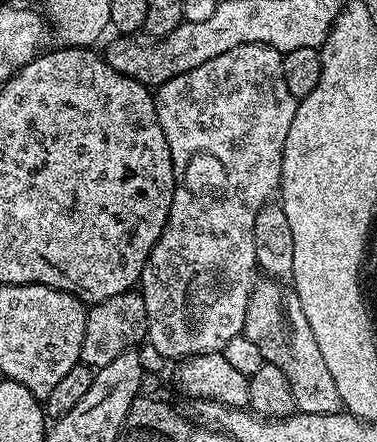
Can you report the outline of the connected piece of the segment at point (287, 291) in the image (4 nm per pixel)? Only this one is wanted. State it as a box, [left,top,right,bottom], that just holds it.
[242,278,342,414]

